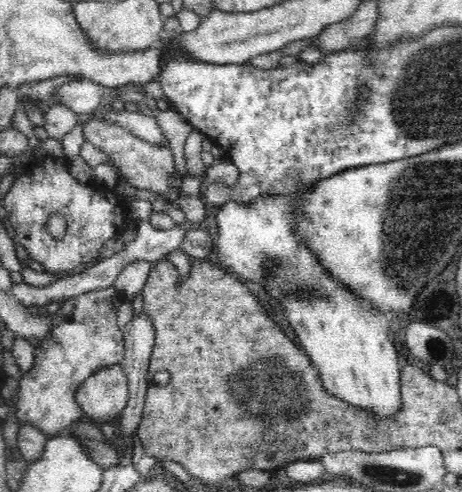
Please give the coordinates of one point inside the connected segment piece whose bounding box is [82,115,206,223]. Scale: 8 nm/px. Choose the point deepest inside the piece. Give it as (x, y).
(148, 167)

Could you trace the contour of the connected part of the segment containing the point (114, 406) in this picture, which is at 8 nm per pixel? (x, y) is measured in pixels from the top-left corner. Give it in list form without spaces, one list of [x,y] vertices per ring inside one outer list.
[[[121,364],[103,367],[80,384],[76,403],[97,423],[116,423],[129,400],[129,382]]]

